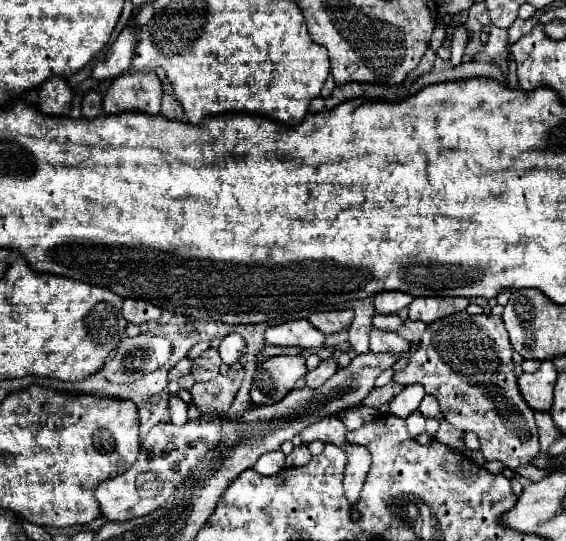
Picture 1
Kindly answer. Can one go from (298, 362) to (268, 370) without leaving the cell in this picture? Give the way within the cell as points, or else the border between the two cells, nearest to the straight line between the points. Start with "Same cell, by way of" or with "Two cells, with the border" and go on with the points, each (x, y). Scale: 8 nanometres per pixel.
Same cell, by way of (283, 367)

